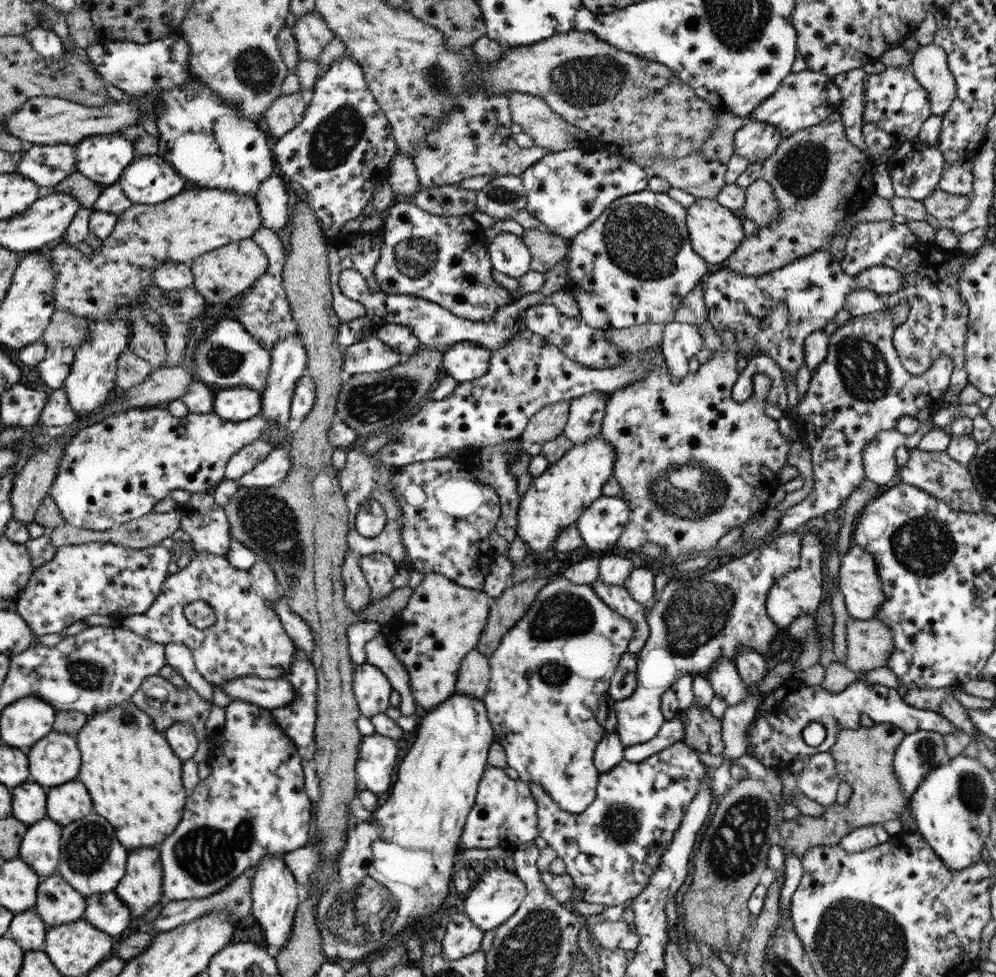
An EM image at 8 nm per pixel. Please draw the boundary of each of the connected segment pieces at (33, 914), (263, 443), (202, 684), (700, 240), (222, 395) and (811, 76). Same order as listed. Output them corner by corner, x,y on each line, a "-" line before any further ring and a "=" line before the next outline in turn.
30,909
21,914
15,914
8,936
14,939
24,951
42,951
47,933
46,922
43,922
38,912
=
258,440
244,446
234,454
225,469
227,480
236,481
238,478
250,473
255,467
273,453
274,446
267,440
=
171,642
165,644
166,664
177,668
186,682
198,691
205,700
211,702
213,710
214,685
207,681
194,664
192,651
184,643
=
696,199
687,213
687,231
694,252
698,253
708,264
715,264
718,268
725,264
727,258
740,246
744,240
744,230
742,217
730,209
720,205
716,199
=
248,387
223,388
214,393
213,413
229,422
249,420
260,412
260,392
=
805,68
802,72
788,74
779,90
770,98
766,98
750,114
749,120
772,124
778,128
782,137
788,137
793,132
816,125
830,114
838,112
841,108
841,94
833,78
809,69

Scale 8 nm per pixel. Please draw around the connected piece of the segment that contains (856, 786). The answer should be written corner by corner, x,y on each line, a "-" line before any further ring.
874,723
870,727
856,730
844,729
838,733
836,743
830,747
830,754
836,762
836,774
850,784
852,795
845,805
830,804
822,816
802,815
779,824
778,845
785,855
794,853
802,858
814,846
838,845
850,831
860,826
882,825
886,820
900,820
908,800
894,774
894,753
906,732
896,725

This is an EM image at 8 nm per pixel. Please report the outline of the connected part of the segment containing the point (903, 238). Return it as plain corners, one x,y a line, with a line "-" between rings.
892,219
862,222
853,228
845,242
845,255
841,260
844,272
852,278
872,266
888,266
902,272
906,286
900,290
898,298
910,302
910,311
903,328
893,332
897,355
903,367
912,375
924,373
940,353
948,355
954,362
954,368
940,408
958,408
961,404
959,393
969,384
964,353
968,332
968,303
960,295
958,282
966,260
976,251
943,249
935,241
924,242
912,233
907,224
896,224

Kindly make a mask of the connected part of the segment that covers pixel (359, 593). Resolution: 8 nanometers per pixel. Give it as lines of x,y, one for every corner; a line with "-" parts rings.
350,548
344,571
346,602
354,612
362,612
370,604
370,585
359,568
360,554

